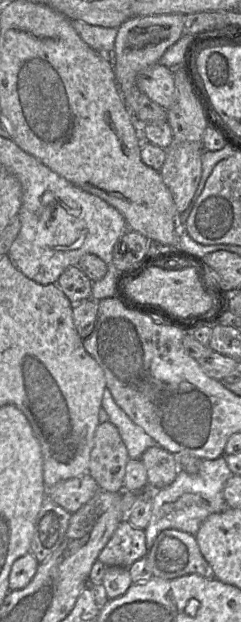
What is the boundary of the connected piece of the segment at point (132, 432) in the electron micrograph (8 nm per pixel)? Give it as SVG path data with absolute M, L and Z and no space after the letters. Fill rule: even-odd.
M107 387L103 394L102 408L108 414L109 422L118 429L130 459L140 459L148 448L159 445L117 405Z

